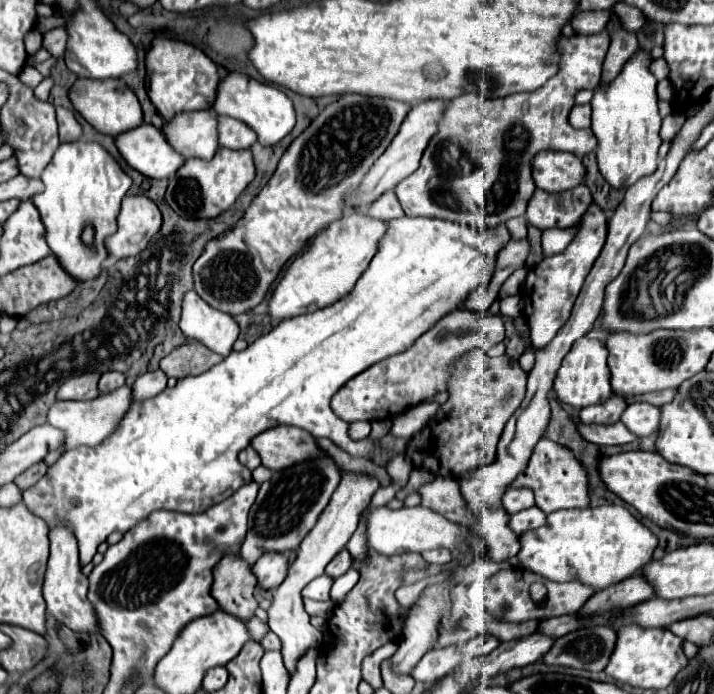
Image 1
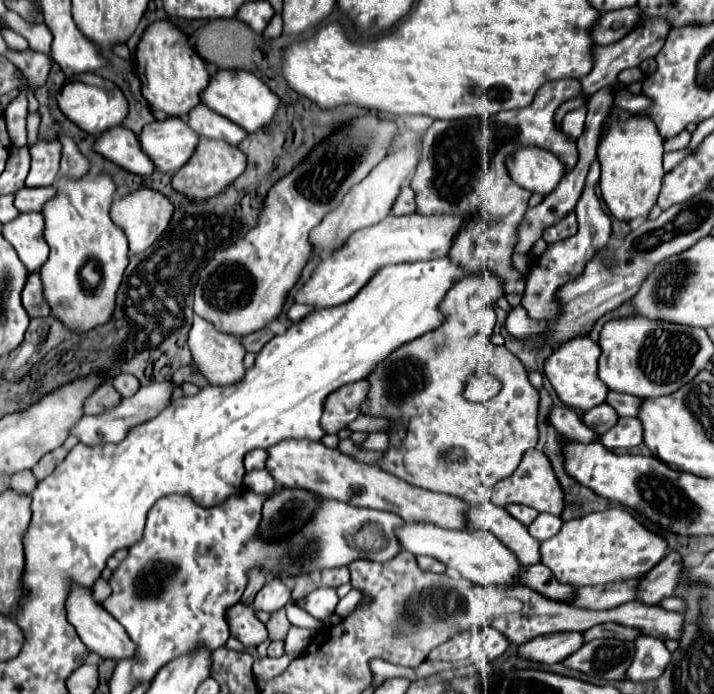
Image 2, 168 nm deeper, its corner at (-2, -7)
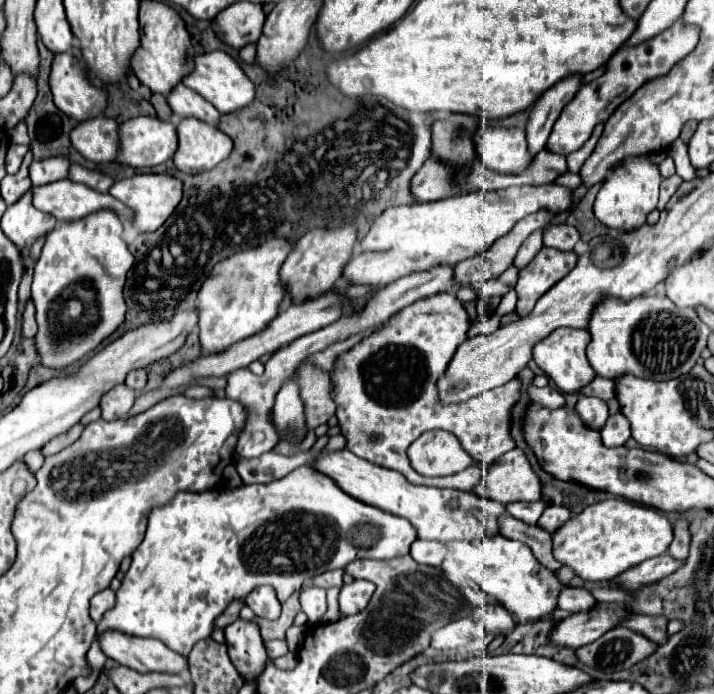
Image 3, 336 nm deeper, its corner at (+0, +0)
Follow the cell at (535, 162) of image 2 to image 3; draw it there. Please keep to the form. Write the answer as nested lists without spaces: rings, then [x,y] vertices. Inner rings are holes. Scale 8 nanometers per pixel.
[[[523,127],[481,129],[477,133],[477,153],[479,153],[479,160],[485,163],[489,169],[493,169],[497,173],[505,173],[505,175],[519,175],[535,161],[535,157],[529,153],[527,133]]]

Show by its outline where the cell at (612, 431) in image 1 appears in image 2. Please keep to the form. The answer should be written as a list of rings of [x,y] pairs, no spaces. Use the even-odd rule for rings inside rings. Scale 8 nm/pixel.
[[[553,406],[551,412],[549,412],[549,420],[551,420],[553,428],[563,438],[577,440],[577,442],[583,442],[583,444],[589,444],[589,442],[597,440],[597,434],[591,428],[587,428],[581,422],[581,418],[567,406]]]

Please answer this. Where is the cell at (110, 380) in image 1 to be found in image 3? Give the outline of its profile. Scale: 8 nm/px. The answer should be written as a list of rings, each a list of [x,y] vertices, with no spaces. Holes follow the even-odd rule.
[[[133,369],[127,377],[125,377],[125,385],[135,389],[135,391],[143,391],[145,389],[145,383],[147,383],[147,373],[145,369]]]

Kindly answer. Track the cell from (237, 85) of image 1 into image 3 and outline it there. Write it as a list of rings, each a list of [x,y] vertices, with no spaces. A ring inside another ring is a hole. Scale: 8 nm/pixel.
[[[211,51],[205,55],[197,55],[195,69],[193,73],[189,73],[189,77],[185,77],[183,85],[197,91],[203,99],[213,103],[221,113],[233,113],[243,107],[249,107],[257,95],[255,83],[243,73],[239,63],[225,51]]]

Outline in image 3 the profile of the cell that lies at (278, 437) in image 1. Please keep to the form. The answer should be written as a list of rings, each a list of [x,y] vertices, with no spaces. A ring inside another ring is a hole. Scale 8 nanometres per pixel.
[[[321,449],[313,457],[311,465],[315,471],[333,479],[337,487],[341,487],[347,495],[367,505],[379,507],[387,513],[409,519],[421,539],[437,539],[445,543],[453,539],[485,539],[499,533],[497,517],[505,513],[505,505],[483,499],[477,493],[413,485],[399,471],[391,471],[375,463],[369,463],[365,459],[359,459],[349,449],[339,449],[339,451]]]

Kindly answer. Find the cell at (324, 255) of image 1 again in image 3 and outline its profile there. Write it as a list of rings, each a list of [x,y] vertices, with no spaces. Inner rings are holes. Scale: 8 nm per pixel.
[[[559,185],[507,187],[499,191],[471,191],[433,203],[413,203],[385,209],[359,241],[353,257],[343,267],[343,281],[349,285],[389,285],[393,279],[417,269],[431,269],[439,263],[459,263],[483,253],[495,239],[503,237],[529,213],[547,207],[555,213],[571,205],[571,189]]]

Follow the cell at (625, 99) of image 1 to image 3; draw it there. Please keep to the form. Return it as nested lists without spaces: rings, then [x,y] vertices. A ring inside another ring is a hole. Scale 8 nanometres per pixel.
[[[629,155],[623,159],[621,165],[617,165],[611,175],[601,185],[597,199],[595,199],[595,217],[613,227],[613,229],[635,229],[637,225],[643,225],[647,219],[647,213],[657,207],[659,199],[659,185],[663,177],[659,173],[659,167],[649,159],[649,155]]]

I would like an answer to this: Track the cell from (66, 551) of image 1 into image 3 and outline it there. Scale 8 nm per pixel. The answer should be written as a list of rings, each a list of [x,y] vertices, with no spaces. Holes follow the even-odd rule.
[[[103,631],[97,637],[101,651],[125,665],[129,669],[149,673],[149,671],[163,671],[163,673],[181,673],[187,667],[187,659],[173,653],[165,643],[157,639],[137,639],[135,635],[127,635],[123,631]]]

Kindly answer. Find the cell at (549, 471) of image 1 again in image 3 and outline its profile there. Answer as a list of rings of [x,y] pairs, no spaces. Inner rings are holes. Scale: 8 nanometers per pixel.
[[[511,449],[485,473],[485,481],[477,485],[477,495],[499,501],[503,505],[513,501],[539,501],[541,479],[529,465],[523,449]]]

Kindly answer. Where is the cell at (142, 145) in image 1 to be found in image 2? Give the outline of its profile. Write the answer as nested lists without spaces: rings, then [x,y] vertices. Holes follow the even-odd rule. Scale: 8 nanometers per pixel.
[[[125,126],[103,132],[95,140],[93,150],[103,158],[111,160],[113,164],[125,168],[127,172],[133,172],[139,176],[149,176],[155,172],[155,166],[147,158],[147,154],[143,154],[137,136]]]

